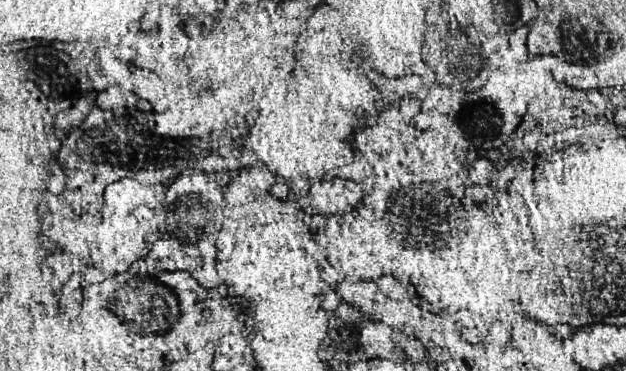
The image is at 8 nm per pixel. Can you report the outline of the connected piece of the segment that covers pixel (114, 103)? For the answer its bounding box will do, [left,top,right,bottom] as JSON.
[97,85,127,111]

